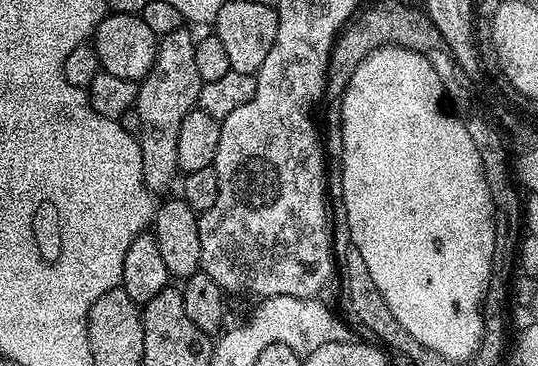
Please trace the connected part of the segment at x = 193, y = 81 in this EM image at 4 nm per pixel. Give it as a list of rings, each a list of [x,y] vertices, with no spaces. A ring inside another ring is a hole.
[[[189,29],[160,36],[157,56],[151,69],[140,80],[135,110],[139,113],[143,179],[154,193],[165,191],[179,175],[179,125],[189,111],[197,107],[201,92],[199,69],[195,66],[195,35]],[[177,175],[177,176],[176,176]]]

